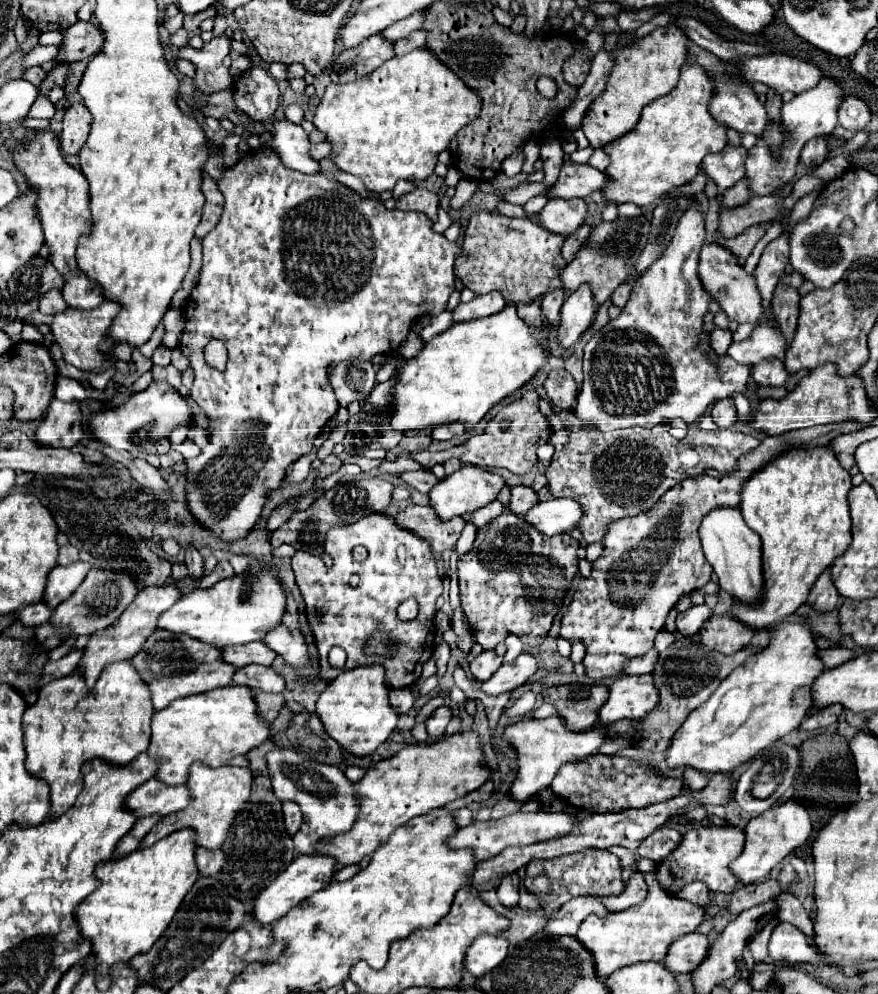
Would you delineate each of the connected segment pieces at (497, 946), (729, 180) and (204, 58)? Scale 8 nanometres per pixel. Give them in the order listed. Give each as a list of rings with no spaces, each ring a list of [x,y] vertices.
[[[480,935],[470,943],[464,955],[464,969],[474,977],[492,971],[508,955],[508,943],[500,935]]]
[[[728,145],[720,153],[706,155],[700,169],[708,179],[716,181],[716,185],[720,187],[720,193],[724,193],[744,177],[744,159],[746,159],[746,149],[740,145],[738,147],[734,145],[734,163],[732,163],[732,147]]]
[[[214,37],[210,43],[206,43],[202,49],[192,49],[190,45],[182,47],[178,57],[192,61],[196,67],[194,75],[194,87],[202,93],[216,93],[224,91],[232,85],[230,73],[226,67],[222,67],[222,59],[230,51],[230,39]]]

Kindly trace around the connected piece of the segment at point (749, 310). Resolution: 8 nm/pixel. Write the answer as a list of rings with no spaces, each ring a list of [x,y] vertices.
[[[718,243],[704,245],[700,251],[700,263],[698,263],[698,277],[702,281],[702,287],[708,291],[708,295],[720,305],[720,309],[728,315],[730,321],[736,323],[752,323],[760,325],[762,319],[762,305],[760,295],[754,283],[754,275],[748,275],[740,263],[736,263],[736,255],[728,249],[720,247]]]

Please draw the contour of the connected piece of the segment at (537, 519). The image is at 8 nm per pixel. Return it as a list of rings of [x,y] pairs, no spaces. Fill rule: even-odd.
[[[572,499],[538,501],[528,513],[524,513],[524,521],[528,521],[544,535],[566,533],[568,529],[576,527],[580,517],[582,509],[578,507],[578,503],[572,503]]]

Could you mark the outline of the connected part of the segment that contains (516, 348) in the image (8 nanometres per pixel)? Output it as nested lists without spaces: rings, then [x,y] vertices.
[[[504,307],[500,313],[454,323],[444,333],[432,337],[424,343],[424,347],[418,351],[416,357],[402,361],[398,369],[398,381],[392,391],[392,419],[390,425],[396,431],[410,431],[410,429],[424,429],[424,427],[436,427],[446,423],[472,423],[476,425],[490,407],[500,403],[504,397],[520,389],[550,357],[550,351],[544,347],[544,343],[536,341],[534,333],[538,329],[528,327],[516,313],[516,307]]]

